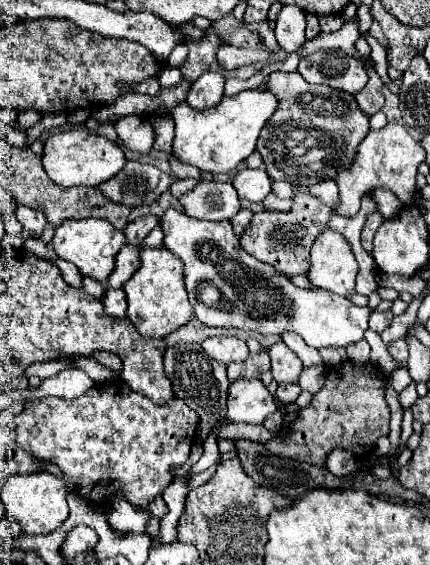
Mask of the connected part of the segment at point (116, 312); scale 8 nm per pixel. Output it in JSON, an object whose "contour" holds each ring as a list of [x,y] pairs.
{"contour":[[[109,288],[103,296],[103,304],[105,304],[105,312],[113,318],[125,318],[125,312],[127,312],[127,300],[125,300],[125,292],[119,288],[119,290],[113,290]]]}

